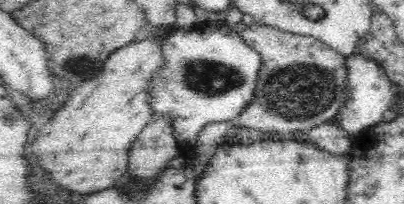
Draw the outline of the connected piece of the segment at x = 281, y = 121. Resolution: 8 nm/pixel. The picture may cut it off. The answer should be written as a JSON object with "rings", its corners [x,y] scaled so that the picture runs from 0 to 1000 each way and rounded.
{"rings":[[[644,113],[611,127],[597,157],[597,181],[606,211],[614,211],[614,225],[649,270],[653,314],[644,333],[634,480],[604,539],[604,559],[589,578],[587,608],[616,632],[634,627],[644,647],[663,637],[666,647],[723,652],[762,642],[777,618],[827,593],[842,554],[842,534],[849,529],[856,461],[861,461],[861,338],[856,333],[856,284],[847,265],[777,181],[703,157]]]}

